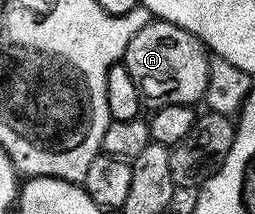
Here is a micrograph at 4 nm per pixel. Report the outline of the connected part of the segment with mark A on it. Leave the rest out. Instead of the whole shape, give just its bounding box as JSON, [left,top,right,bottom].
[122,18,210,105]

